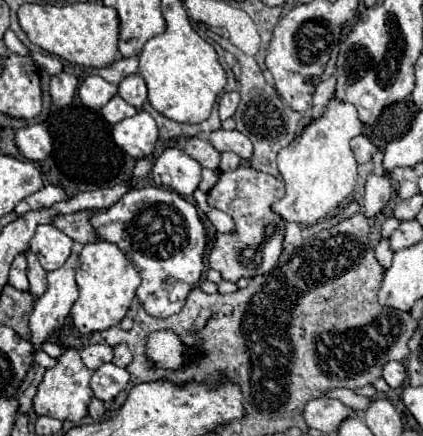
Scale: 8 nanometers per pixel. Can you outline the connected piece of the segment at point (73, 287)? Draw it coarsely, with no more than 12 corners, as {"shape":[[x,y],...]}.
{"shape":[[77,254],[47,272],[47,290],[29,318],[29,342],[63,328],[77,300]]}

